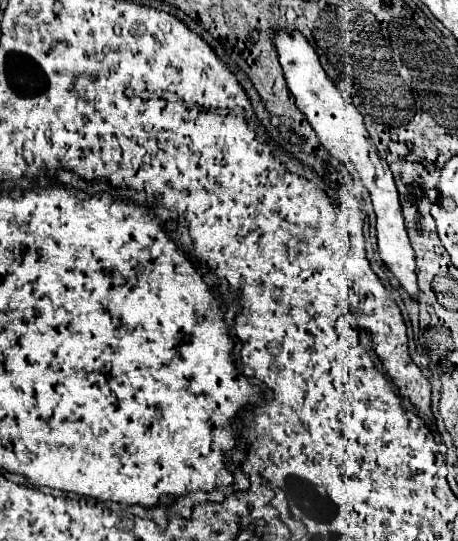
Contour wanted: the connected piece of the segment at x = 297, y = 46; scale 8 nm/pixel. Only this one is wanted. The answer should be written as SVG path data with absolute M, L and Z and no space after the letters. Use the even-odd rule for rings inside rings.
M277 30L273 44L277 48L287 86L297 100L297 108L303 112L303 116L315 130L319 142L337 160L339 160L339 154L347 154L347 158L351 160L351 164L355 166L361 178L361 184L369 190L373 208L377 214L377 244L379 244L381 260L389 268L389 272L401 282L403 290L417 302L419 288L417 288L417 274L415 274L415 254L413 254L413 248L411 248L411 242L403 224L399 192L395 188L395 180L387 162L379 156L363 124L361 112L339 94L339 88L329 80L323 66L319 64L319 56L311 48L311 44L303 38L303 34L299 32L287 34L283 30Z

